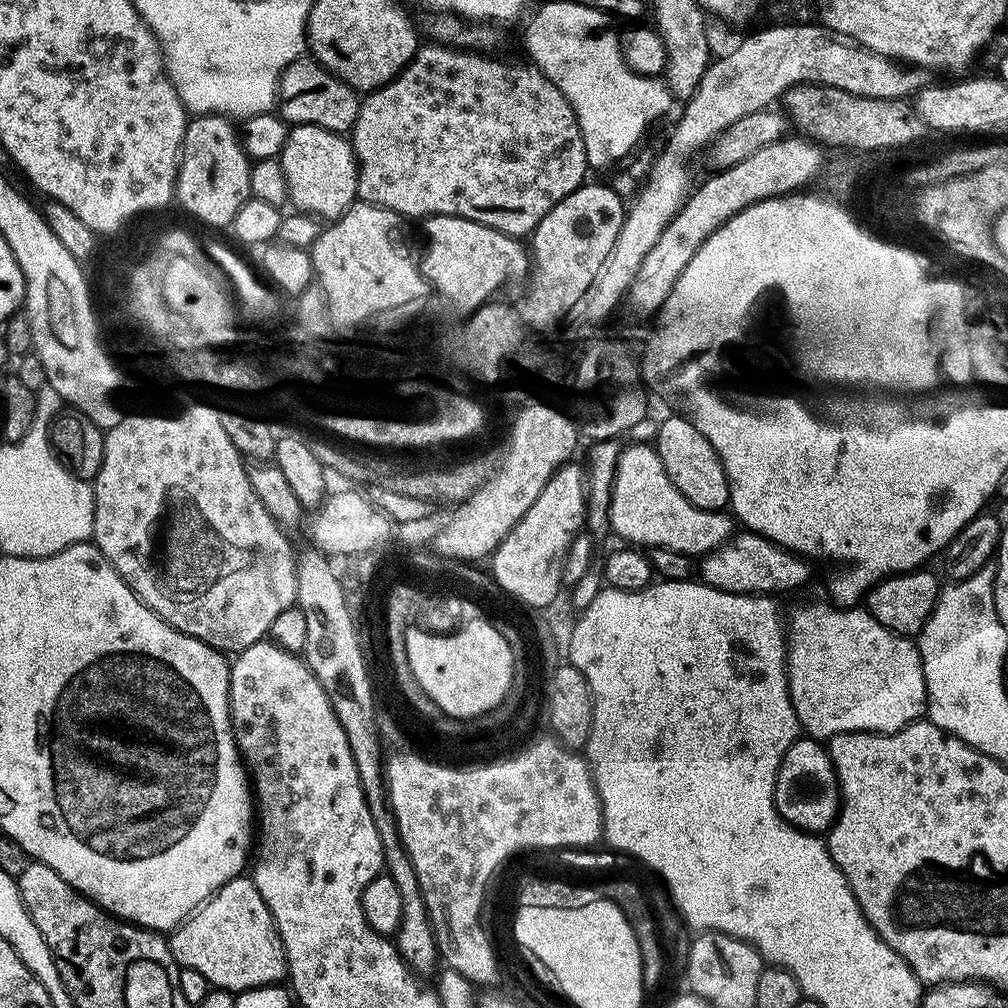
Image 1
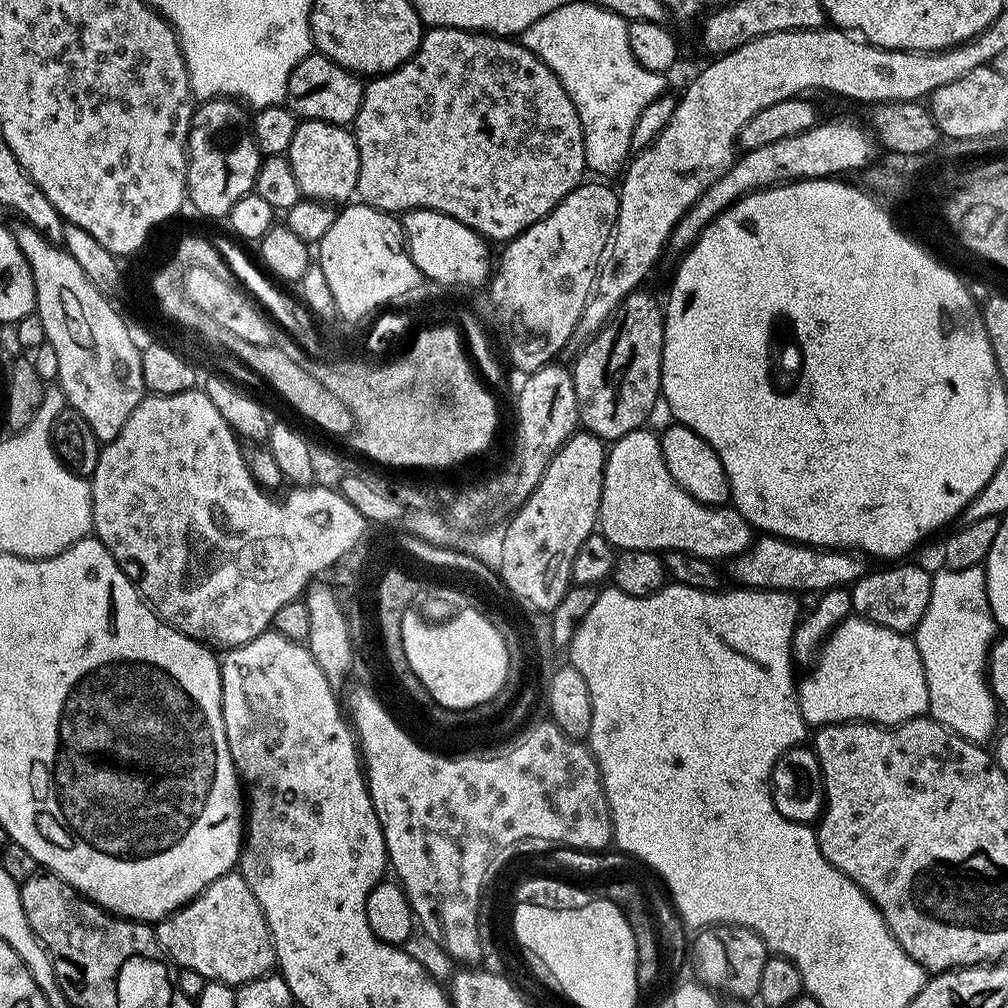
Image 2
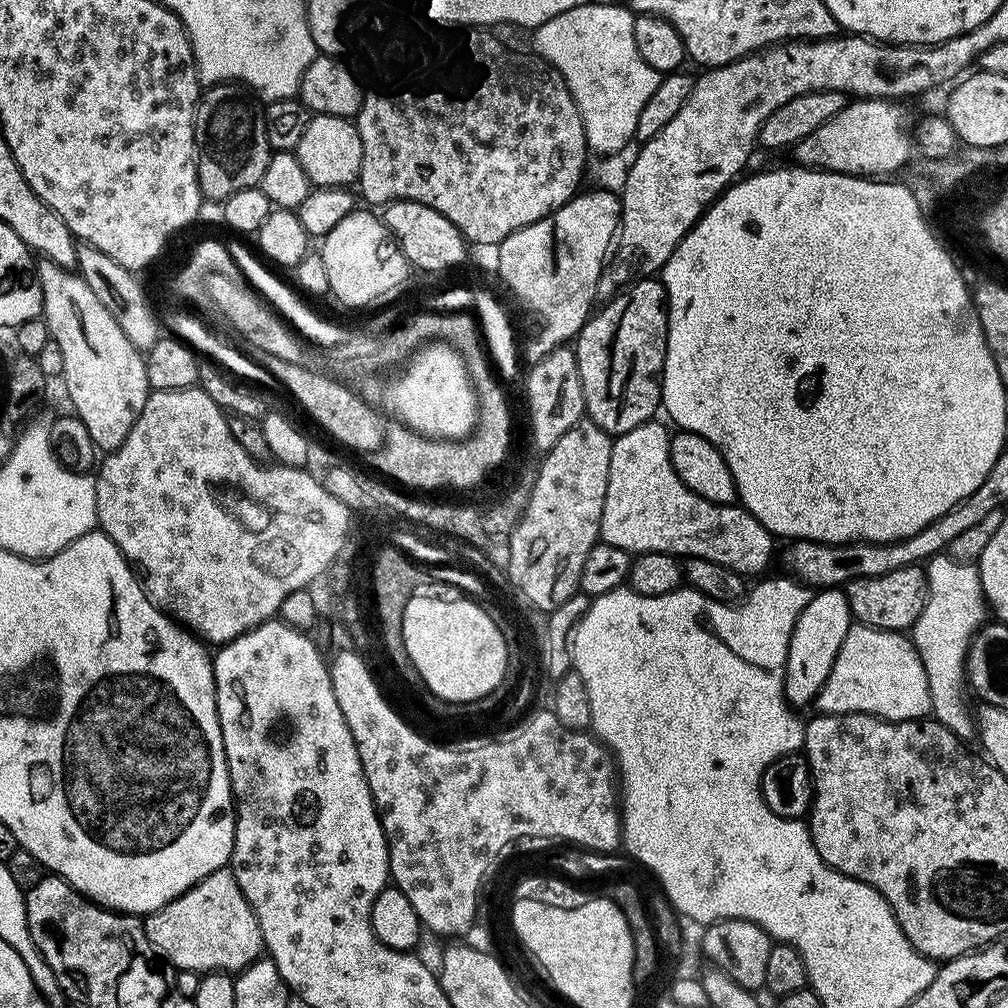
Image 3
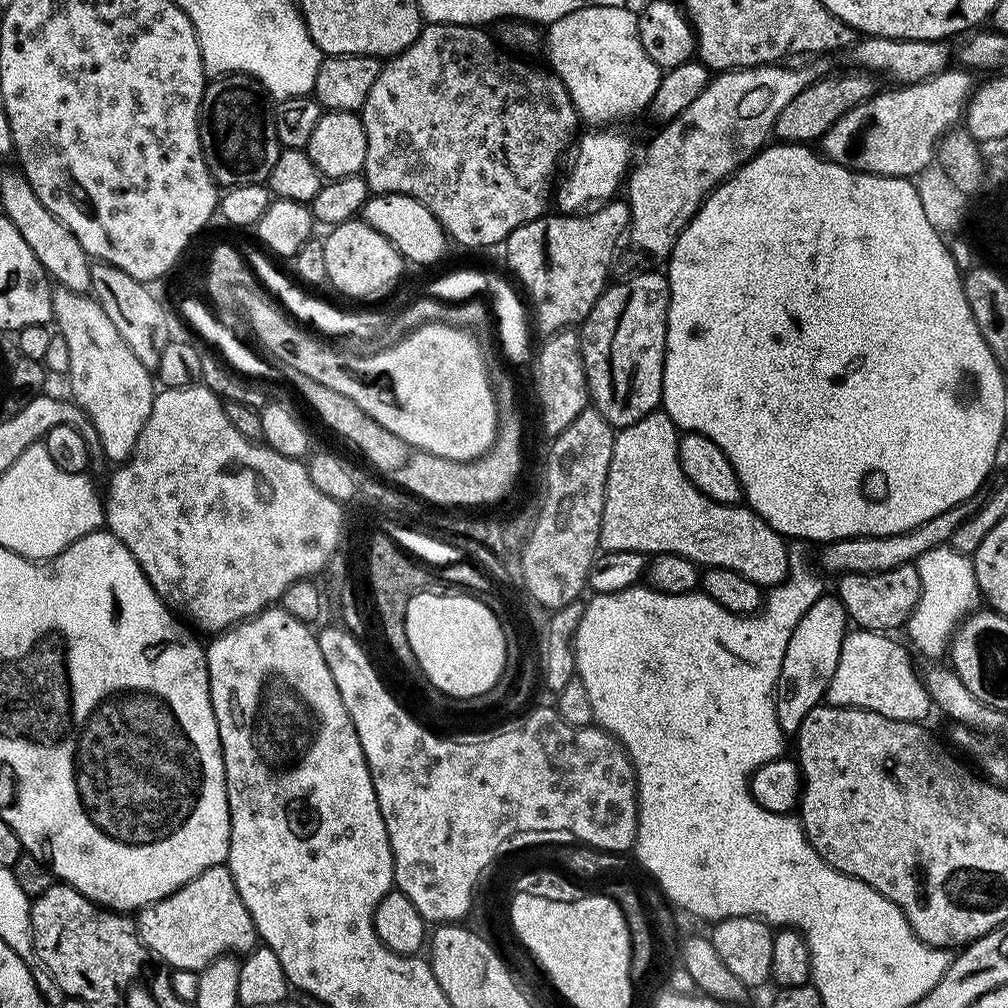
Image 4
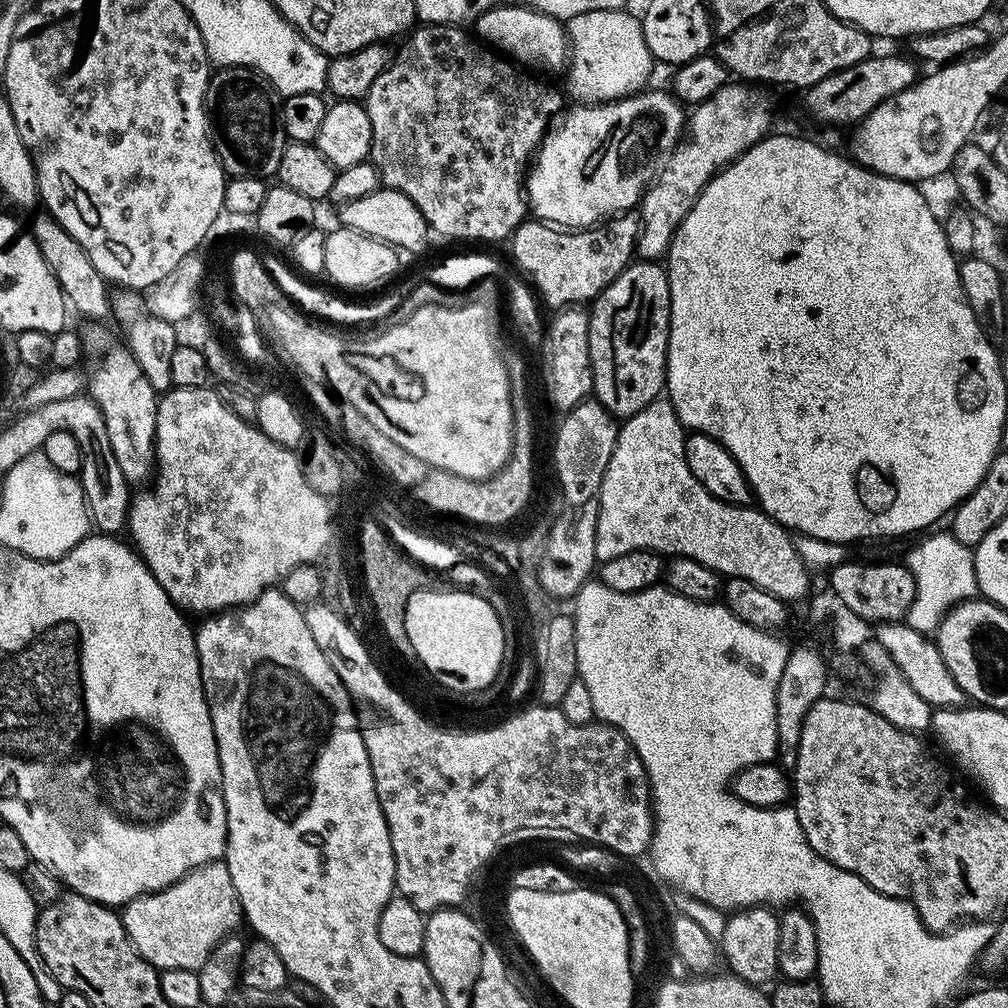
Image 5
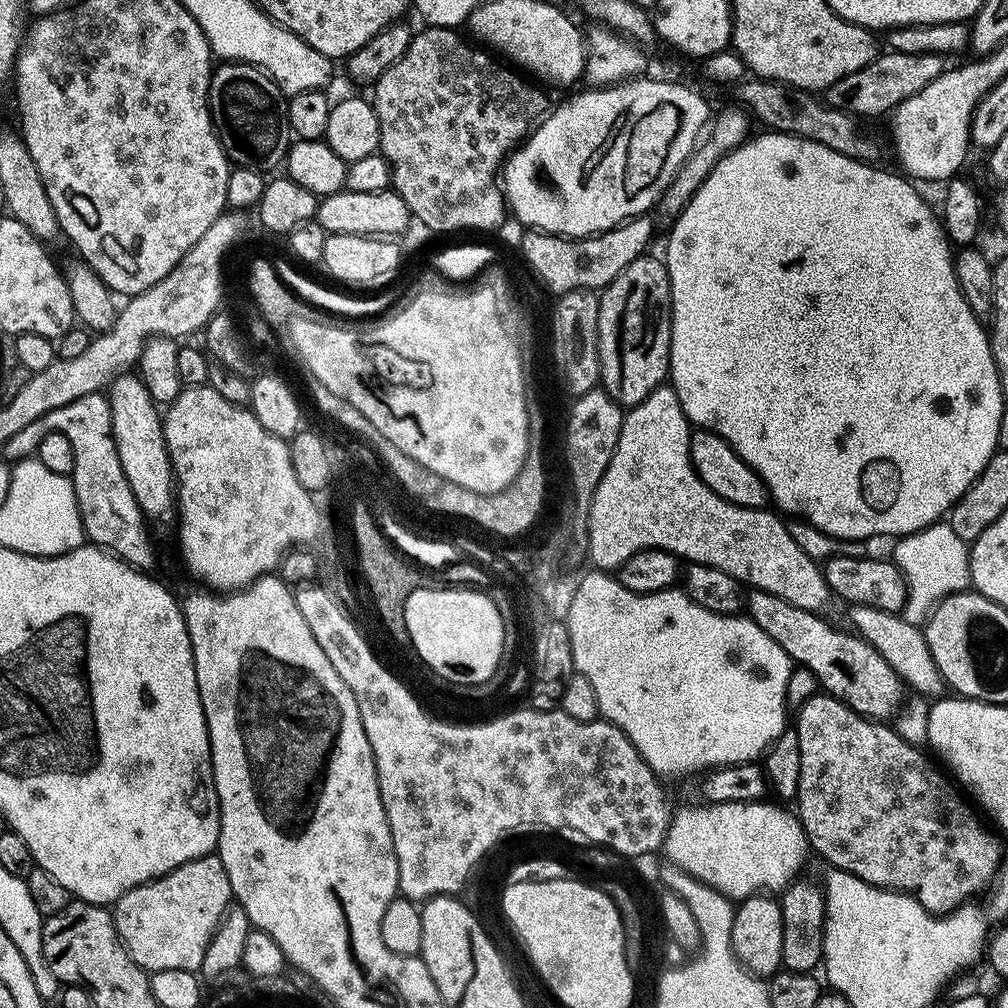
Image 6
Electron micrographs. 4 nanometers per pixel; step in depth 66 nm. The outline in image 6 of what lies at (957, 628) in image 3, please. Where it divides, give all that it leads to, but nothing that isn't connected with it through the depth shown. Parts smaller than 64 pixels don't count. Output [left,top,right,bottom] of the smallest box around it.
[891,522,972,625]

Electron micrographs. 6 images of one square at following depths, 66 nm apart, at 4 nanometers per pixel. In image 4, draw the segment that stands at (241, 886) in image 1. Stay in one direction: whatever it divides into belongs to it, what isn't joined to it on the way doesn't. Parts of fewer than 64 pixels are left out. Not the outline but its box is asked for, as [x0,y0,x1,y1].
[134,863,258,973]

